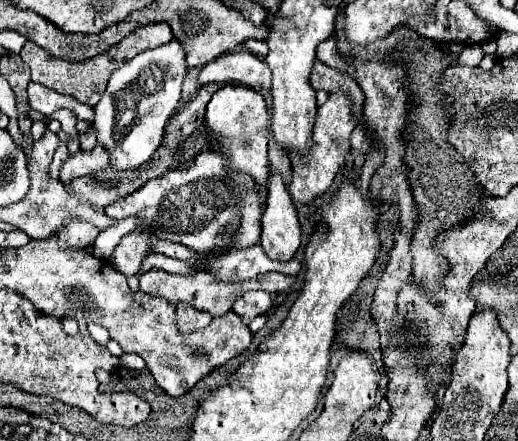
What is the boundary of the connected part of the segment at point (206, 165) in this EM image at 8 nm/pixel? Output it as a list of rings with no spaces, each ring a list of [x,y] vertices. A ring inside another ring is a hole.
[[[207,151],[199,153],[189,169],[175,169],[163,177],[147,181],[139,191],[135,191],[135,195],[127,195],[127,199],[105,207],[105,213],[113,219],[141,217],[161,239],[181,243],[195,253],[207,253],[219,247],[217,235],[235,215],[241,215],[235,247],[251,247],[259,243],[263,201],[265,191],[255,191],[255,183],[251,183],[247,175],[231,175],[227,171],[227,163],[223,163],[223,157],[219,153]]]

